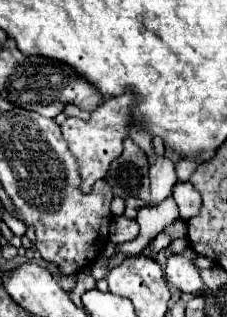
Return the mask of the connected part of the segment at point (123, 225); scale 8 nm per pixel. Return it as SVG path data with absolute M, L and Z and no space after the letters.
M123 215L114 217L112 223L115 223L115 225L112 226L109 240L115 244L132 241L139 234L138 223Z

